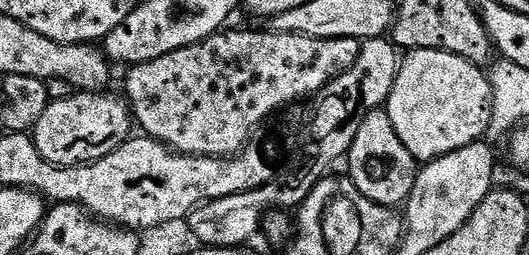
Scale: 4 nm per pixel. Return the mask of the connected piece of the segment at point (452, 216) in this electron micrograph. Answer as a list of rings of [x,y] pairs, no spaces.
[[[487,141],[471,143],[440,159],[424,162],[421,167],[421,191],[423,187],[423,231],[434,237],[446,237],[457,233],[461,225],[481,205],[481,201],[493,189],[491,178],[495,175],[495,155]]]

